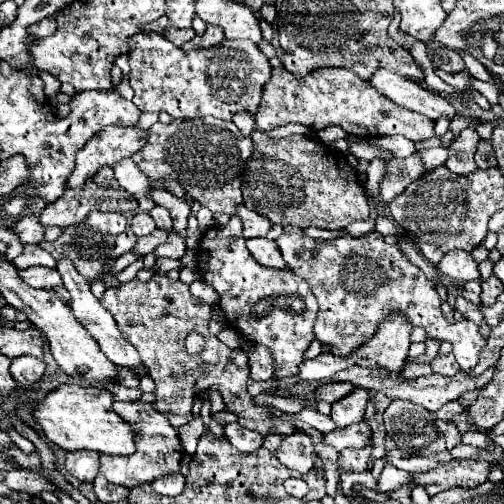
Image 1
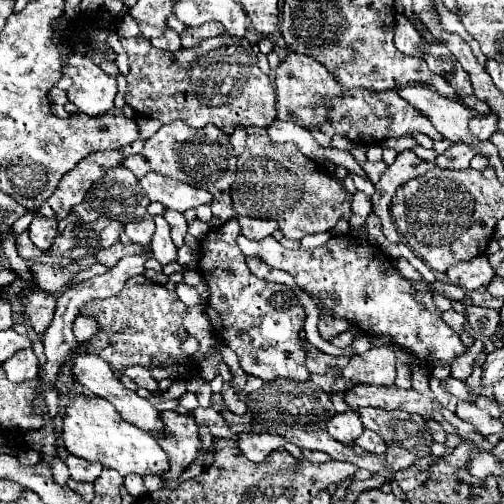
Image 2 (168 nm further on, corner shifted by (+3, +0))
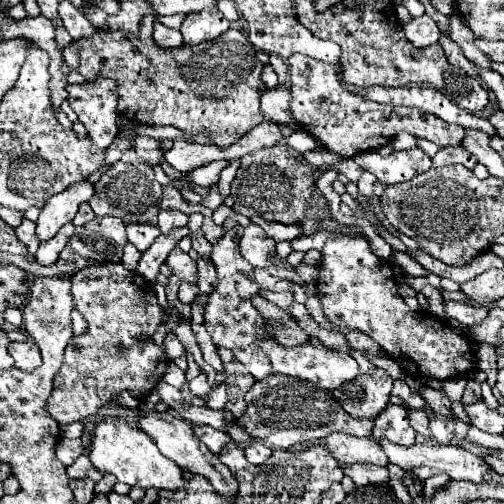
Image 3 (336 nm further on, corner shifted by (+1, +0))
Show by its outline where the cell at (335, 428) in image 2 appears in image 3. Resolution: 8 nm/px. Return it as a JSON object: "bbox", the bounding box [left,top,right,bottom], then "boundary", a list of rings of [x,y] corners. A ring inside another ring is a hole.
{"bbox":[325,432,389,466],"boundary":[[[333,432],[325,438],[325,444],[341,464],[377,464],[377,466],[389,464],[387,456],[371,436],[359,438],[343,432]]]}

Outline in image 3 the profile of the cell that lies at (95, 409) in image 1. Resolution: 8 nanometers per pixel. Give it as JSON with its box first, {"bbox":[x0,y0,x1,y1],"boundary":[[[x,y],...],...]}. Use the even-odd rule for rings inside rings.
{"bbox":[87,418,183,490],"boundary":[[[119,418],[119,424],[105,424],[103,420],[97,420],[91,430],[87,448],[91,464],[101,474],[113,474],[119,482],[125,482],[129,486],[141,486],[143,490],[151,486],[159,490],[177,490],[183,486],[181,468],[167,456],[163,456],[147,434],[131,428],[123,418]]]}

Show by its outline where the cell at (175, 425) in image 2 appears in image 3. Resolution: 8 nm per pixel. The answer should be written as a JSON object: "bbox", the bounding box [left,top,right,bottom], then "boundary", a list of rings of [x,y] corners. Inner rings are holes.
{"bbox":[193,426,229,454],"boundary":[[[193,426],[195,436],[199,438],[199,442],[203,442],[213,454],[219,454],[221,448],[229,442],[229,434],[223,430],[215,430],[211,426]]]}

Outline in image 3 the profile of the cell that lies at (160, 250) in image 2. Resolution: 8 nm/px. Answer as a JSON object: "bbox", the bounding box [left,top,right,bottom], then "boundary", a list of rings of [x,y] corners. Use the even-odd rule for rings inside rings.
{"bbox":[165,248,197,282],"boundary":[[[173,248],[165,260],[165,264],[171,268],[171,272],[181,278],[181,280],[187,280],[187,282],[195,282],[195,274],[197,274],[197,268],[195,268],[195,262],[189,258],[187,252],[183,252],[181,248]]]}

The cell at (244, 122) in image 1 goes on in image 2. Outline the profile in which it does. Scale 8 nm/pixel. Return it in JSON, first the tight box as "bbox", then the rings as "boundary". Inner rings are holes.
{"bbox":[231,128,247,156],"boundary":[[[237,128],[233,134],[231,134],[231,146],[235,150],[235,156],[239,156],[243,150],[245,150],[245,140],[247,140],[247,134],[243,128]]]}

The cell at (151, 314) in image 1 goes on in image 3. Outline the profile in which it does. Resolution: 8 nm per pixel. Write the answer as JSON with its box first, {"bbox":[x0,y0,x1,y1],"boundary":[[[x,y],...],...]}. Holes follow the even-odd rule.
{"bbox":[49,262,167,424],"boundary":[[[107,262],[105,266],[79,270],[71,278],[71,294],[75,308],[79,314],[87,320],[89,328],[83,336],[73,336],[65,348],[63,364],[53,380],[53,392],[49,396],[49,412],[59,424],[69,424],[75,420],[85,420],[87,416],[95,414],[95,410],[109,400],[113,400],[121,390],[131,390],[135,398],[149,394],[149,390],[161,380],[161,376],[167,370],[167,356],[165,346],[155,344],[151,336],[155,334],[157,326],[163,322],[163,308],[157,302],[155,290],[145,278],[139,278],[139,274],[125,270],[123,264]]]}

